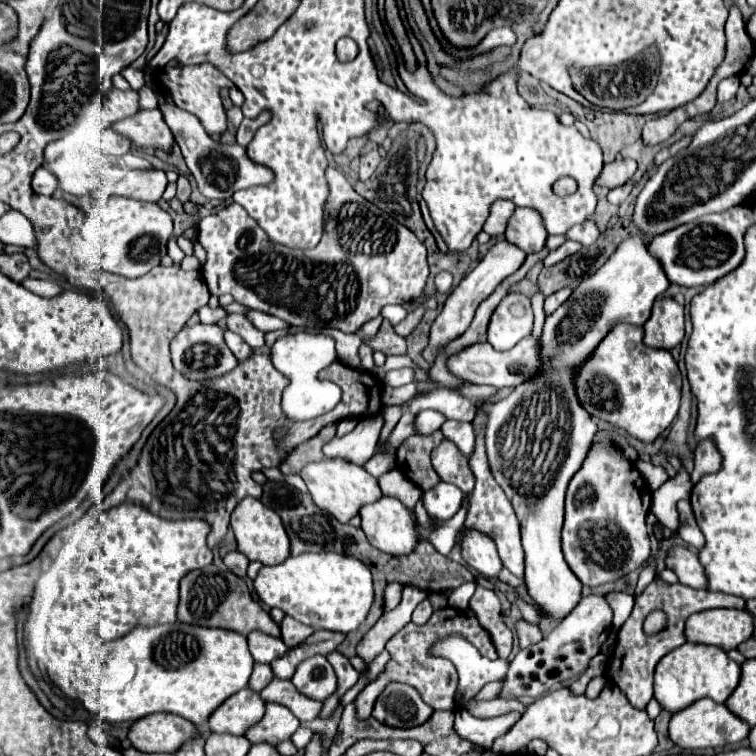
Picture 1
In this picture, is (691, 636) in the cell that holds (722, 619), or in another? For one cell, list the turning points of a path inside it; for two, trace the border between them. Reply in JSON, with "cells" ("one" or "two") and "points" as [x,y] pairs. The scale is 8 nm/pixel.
{"cells":"one","points":[[706,633]]}

